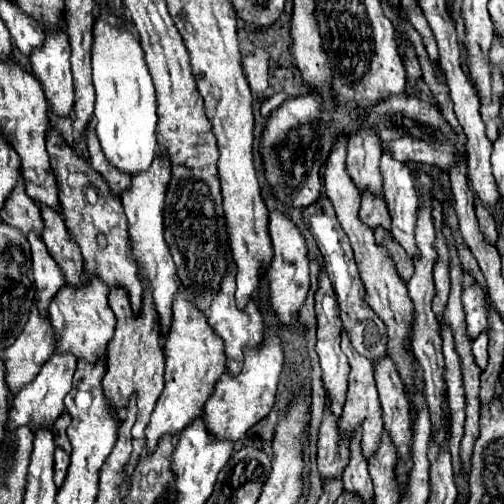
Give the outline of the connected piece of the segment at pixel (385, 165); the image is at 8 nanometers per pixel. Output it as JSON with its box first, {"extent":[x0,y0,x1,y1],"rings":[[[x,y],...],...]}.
{"extent":[380,150,420,260],"rings":[[[388,150],[382,152],[380,174],[384,178],[384,200],[388,204],[388,212],[392,216],[392,238],[406,250],[406,254],[414,260],[420,256],[416,248],[414,230],[416,230],[416,212],[418,212],[418,196],[414,190],[414,182],[410,170],[404,162],[392,158]]]}

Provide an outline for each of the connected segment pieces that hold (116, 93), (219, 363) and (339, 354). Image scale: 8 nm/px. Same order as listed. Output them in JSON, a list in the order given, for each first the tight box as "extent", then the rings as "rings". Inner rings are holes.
[{"extent":[92,8,158,176],"rings":[[[102,8],[94,24],[92,72],[96,88],[96,136],[106,160],[130,176],[146,172],[156,156],[158,144],[154,84],[144,64],[144,52],[138,44],[134,24],[106,14],[106,8]],[[122,22],[124,26],[120,26]]]},{"extent":[146,292,226,452],"rings":[[[184,292],[176,294],[174,304],[174,320],[168,332],[164,354],[166,354],[166,374],[164,374],[164,390],[156,402],[152,418],[146,426],[146,450],[152,452],[158,440],[166,434],[180,434],[192,420],[202,416],[206,400],[212,396],[216,382],[226,372],[226,354],[222,340],[208,326],[206,316],[200,316],[188,300],[184,300]]]},{"extent":[314,272,348,416],"rings":[[[326,272],[318,274],[318,290],[314,294],[316,300],[316,320],[318,320],[318,340],[316,340],[316,352],[320,356],[320,366],[322,366],[322,378],[324,378],[324,388],[330,396],[330,408],[334,416],[342,414],[342,406],[346,400],[346,388],[348,388],[348,360],[344,352],[340,350],[340,332],[342,332],[342,322],[338,316],[338,304],[334,296],[334,288],[330,284],[330,278]]]}]

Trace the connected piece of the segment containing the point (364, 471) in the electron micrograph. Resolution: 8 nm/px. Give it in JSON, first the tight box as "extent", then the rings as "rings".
{"extent":[342,426,374,502],"rings":[[[358,426],[352,440],[350,440],[350,464],[346,466],[342,480],[344,480],[344,490],[352,490],[352,492],[360,492],[362,500],[368,502],[374,496],[372,490],[372,480],[368,474],[368,460],[362,454],[360,448],[360,440],[362,440],[362,428]]]}

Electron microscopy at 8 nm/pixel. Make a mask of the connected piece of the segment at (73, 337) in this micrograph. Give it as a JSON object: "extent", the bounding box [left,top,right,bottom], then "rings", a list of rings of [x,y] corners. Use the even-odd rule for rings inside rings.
{"extent":[48,278,114,364],"rings":[[[92,278],[90,284],[82,284],[82,288],[60,290],[60,296],[52,300],[48,308],[48,318],[54,328],[54,352],[56,354],[72,354],[78,360],[86,360],[96,364],[102,356],[106,358],[108,342],[114,336],[114,316],[108,306],[108,286],[104,286],[98,278]]]}

